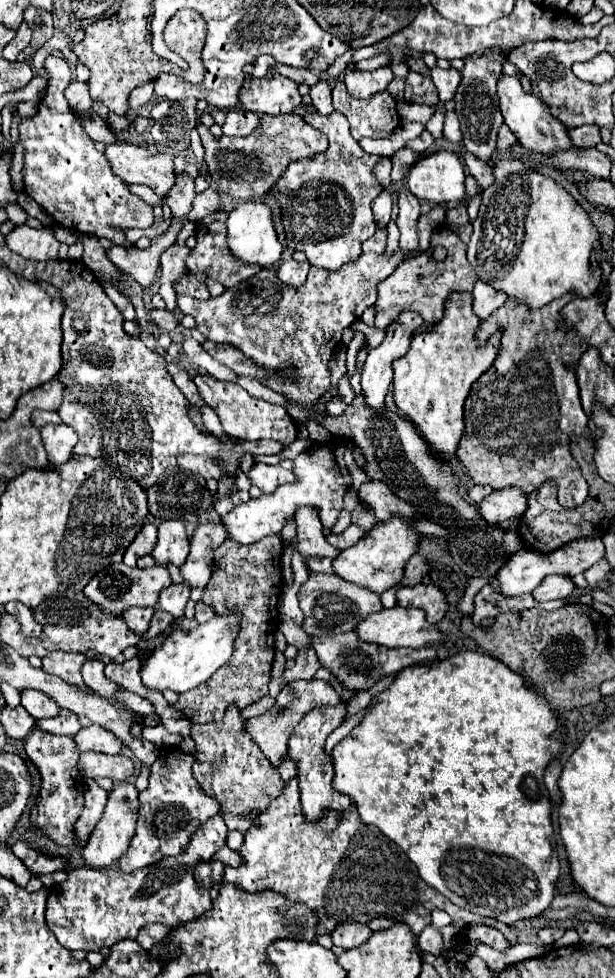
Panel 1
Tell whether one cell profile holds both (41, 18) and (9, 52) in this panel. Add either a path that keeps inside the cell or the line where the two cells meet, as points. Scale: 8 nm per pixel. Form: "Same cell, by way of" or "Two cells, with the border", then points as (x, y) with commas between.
Two cells, with the border (24, 21), (27, 22), (27, 24), (31, 27), (32, 30), (32, 40), (30, 41), (28, 47), (24, 49), (24, 51)

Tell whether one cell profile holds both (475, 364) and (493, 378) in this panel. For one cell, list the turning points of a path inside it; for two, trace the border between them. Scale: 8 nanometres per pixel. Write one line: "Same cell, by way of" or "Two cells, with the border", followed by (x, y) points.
Two cells, with the border (465, 425), (465, 400), (471, 391), (471, 386), (479, 379), (479, 376), (482, 376), (493, 366), (500, 346), (502, 330), (497, 330), (483, 341)

